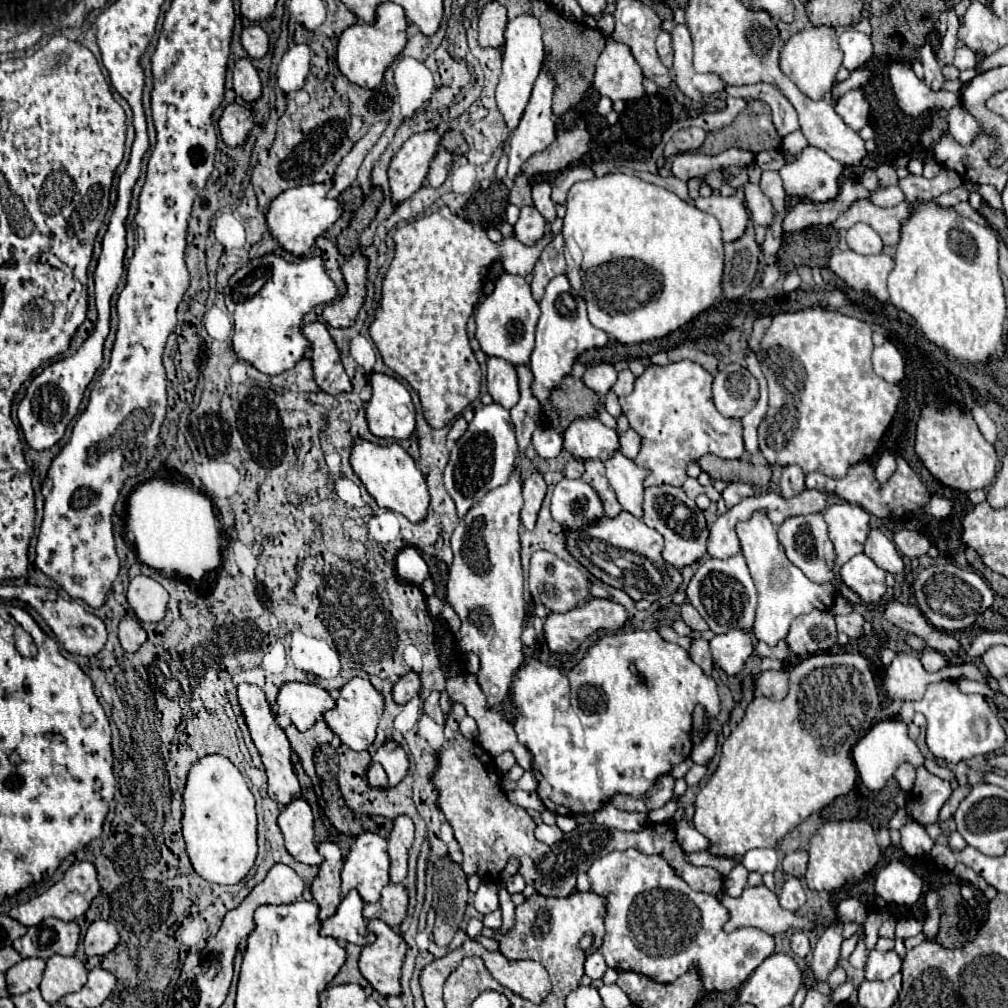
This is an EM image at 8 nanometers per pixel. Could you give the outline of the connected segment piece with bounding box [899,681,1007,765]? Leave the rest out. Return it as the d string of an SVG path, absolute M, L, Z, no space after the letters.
M953 681L931 683L921 701L905 701L901 707L901 721L911 723L915 713L923 713L927 719L927 747L929 751L951 765L971 759L975 755L987 755L1003 747L1005 731L1001 719L989 707L983 695L963 695Z

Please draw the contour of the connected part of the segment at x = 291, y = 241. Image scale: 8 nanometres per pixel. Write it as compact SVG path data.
M313 183L313 185L301 185L295 189L289 189L281 193L271 205L267 213L267 225L273 233L273 237L279 241L279 245L289 251L295 257L307 255L319 235L323 235L327 229L335 225L335 221L343 215L343 205L337 199L327 197L331 185L329 183Z

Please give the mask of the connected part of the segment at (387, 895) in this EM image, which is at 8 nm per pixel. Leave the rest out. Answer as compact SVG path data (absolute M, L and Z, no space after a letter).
M389 883L381 893L381 899L373 905L367 905L363 915L365 919L381 919L389 927L395 927L401 925L401 921L407 917L407 905L409 905L407 889L401 883Z

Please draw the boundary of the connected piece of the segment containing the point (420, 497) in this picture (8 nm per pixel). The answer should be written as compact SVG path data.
M361 439L361 443L357 443L357 447L353 447L351 465L379 507L397 511L397 513L405 515L411 523L423 523L427 519L431 495L429 495L425 477L419 471L415 459L401 445L393 443L389 447L381 447L381 445Z

